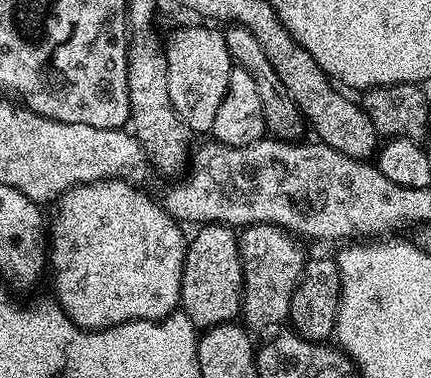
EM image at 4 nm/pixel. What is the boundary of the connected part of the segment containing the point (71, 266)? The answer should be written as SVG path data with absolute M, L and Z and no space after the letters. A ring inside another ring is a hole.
M121 179L93 181L87 185L73 185L70 190L57 198L53 206L54 218L48 221L48 265L54 268L54 293L62 310L82 329L107 329L129 321L163 321L169 313L179 308L182 299L182 272L186 263L187 234L182 234L183 226L175 221L161 204L158 205L137 184Z

